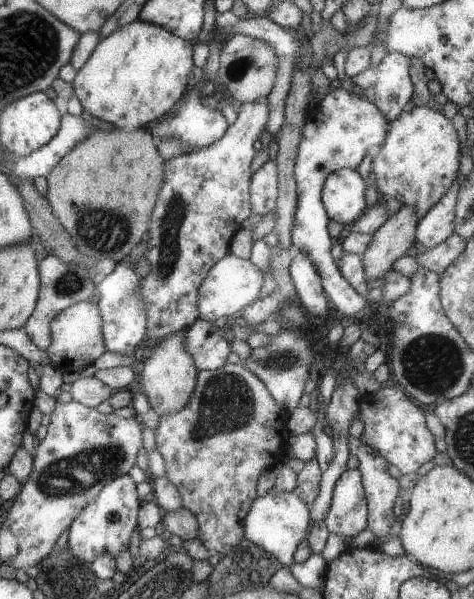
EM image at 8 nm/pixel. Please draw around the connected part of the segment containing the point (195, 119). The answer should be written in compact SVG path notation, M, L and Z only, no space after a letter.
M199 86L194 87L182 100L177 113L151 126L152 137L171 137L197 150L223 136L227 122L220 111L214 111L201 102Z

